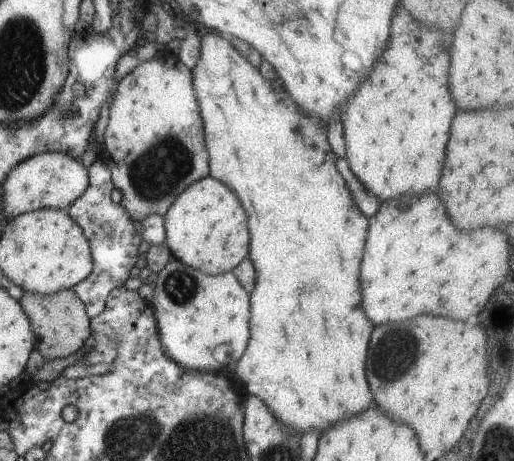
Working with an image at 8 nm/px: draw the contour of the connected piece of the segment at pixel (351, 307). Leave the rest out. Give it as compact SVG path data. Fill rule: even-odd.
M208 33L199 40L199 58L196 65L191 69L192 85L197 97L199 114L203 121L203 136L207 149L209 175L221 181L230 189L234 189L236 197L240 199L244 211L246 211L247 228L250 231L250 261L256 269L256 285L250 293L249 305L249 338L242 355L232 364L234 377L240 381L240 392L243 395L255 395L259 397L272 412L278 421L287 426L290 425L300 435L303 431L318 430L321 432L334 421L340 421L344 417L350 417L354 413L364 411L372 397L370 389L364 377L364 361L366 361L366 347L368 347L368 335L372 331L372 323L366 319L360 307L360 287L358 287L358 271L360 271L360 259L367 236L367 217L358 211L352 203L353 199L349 189L346 189L344 178L336 171L334 165L336 155L330 150L326 142L327 127L313 117L305 114L291 99L285 90L282 80L276 76L272 81L264 79L264 76L245 57L242 57L236 48L228 41L227 37Z

